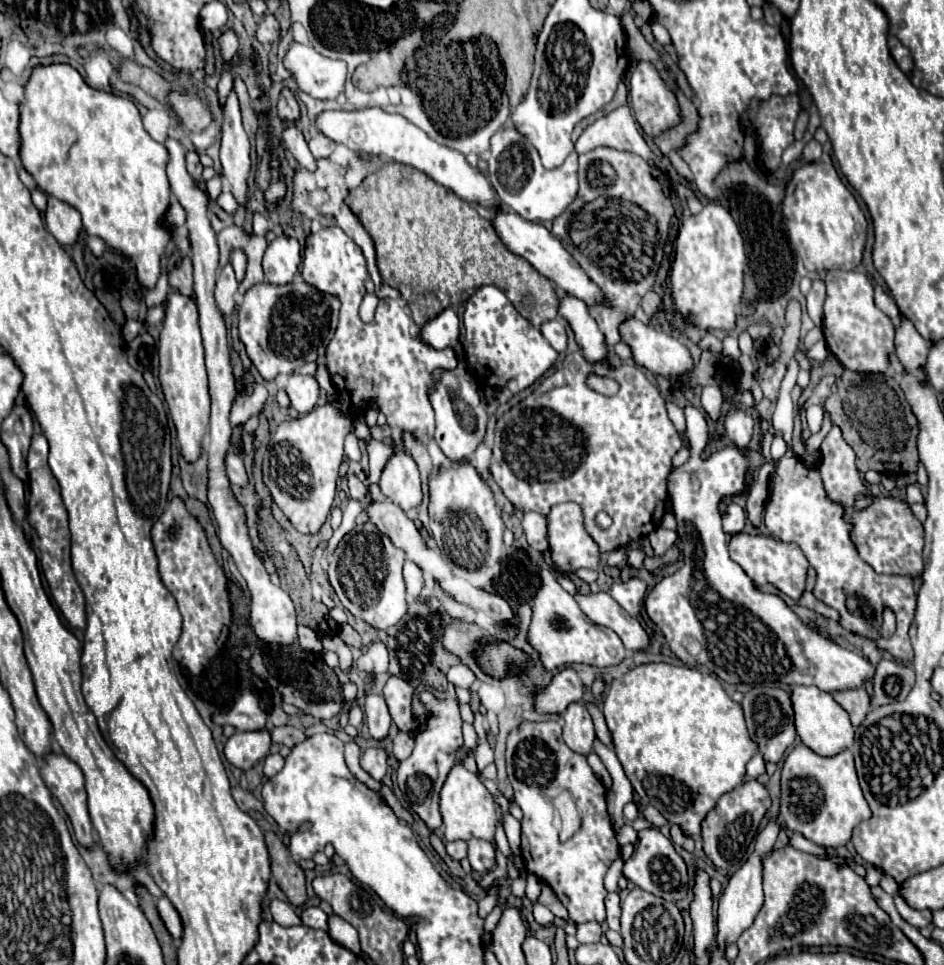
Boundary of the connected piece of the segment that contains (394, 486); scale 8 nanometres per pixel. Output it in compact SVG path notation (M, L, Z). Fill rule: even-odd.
M400 445L394 447L394 453L386 461L378 485L382 493L404 511L418 507L422 501L418 467L410 453L400 449Z

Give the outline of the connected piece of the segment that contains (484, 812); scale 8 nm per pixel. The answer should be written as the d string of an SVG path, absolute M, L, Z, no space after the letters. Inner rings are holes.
M456 765L442 791L440 791L440 813L444 817L444 837L446 841L468 841L472 837L476 839L486 839L486 841L494 841L494 833L496 833L496 823L498 823L498 813L496 813L498 805L494 801L494 797L490 795L490 791L484 787L484 783L478 779L476 773L470 773L464 765Z

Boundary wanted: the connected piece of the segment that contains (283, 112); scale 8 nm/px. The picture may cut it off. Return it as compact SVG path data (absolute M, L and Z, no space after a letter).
M282 87L280 91L280 99L278 99L278 117L284 123L296 123L300 121L300 103L294 97L294 93L288 87Z

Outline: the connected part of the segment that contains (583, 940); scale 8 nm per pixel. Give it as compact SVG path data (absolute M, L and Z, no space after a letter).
M590 921L578 925L578 941L581 944L598 943L602 935L601 925L597 921Z

